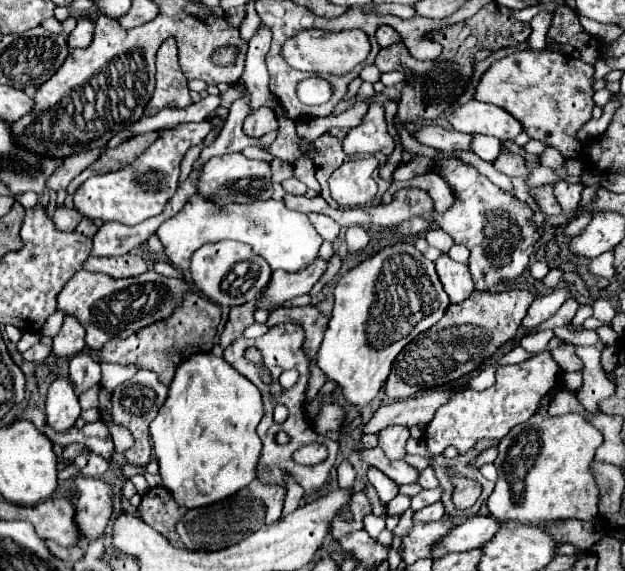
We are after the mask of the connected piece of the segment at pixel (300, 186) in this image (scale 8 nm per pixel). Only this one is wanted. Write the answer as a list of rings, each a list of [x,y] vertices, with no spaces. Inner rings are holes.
[[[291,177],[282,183],[283,188],[287,193],[295,194],[295,195],[305,195],[307,191],[307,187],[304,183],[296,179],[295,177]]]

